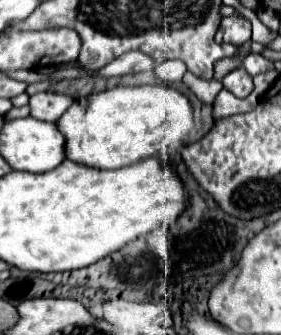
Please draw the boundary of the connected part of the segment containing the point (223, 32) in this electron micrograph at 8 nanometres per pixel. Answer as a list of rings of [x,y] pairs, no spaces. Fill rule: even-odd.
[[[241,16],[223,18],[215,34],[217,44],[233,44],[233,46],[241,46],[249,38],[251,38],[251,22]]]

